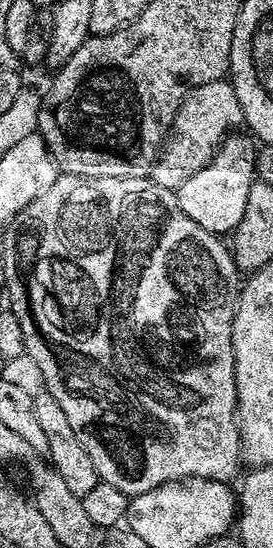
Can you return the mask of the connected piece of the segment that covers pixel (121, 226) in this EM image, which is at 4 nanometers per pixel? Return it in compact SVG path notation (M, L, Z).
M61 174L43 196L31 200L29 204L29 215L31 215L32 218L37 218L37 222L41 222L45 225L47 227L47 232L45 233L43 244L41 245L41 266L37 266L37 275L32 278L30 286L30 305L34 319L31 322L19 322L19 325L23 328L25 353L31 356L31 360L35 360L35 364L39 364L39 372L43 372L45 390L52 398L59 400L59 408L63 408L63 412L67 416L72 430L75 431L75 436L79 440L79 444L83 444L83 448L87 448L87 456L91 456L91 464L95 464L95 472L97 473L98 479L107 484L111 484L114 488L119 488L120 492L129 496L142 494L143 492L151 492L151 488L159 488L168 482L178 482L190 478L209 478L213 482L232 483L232 478L235 477L234 479L236 479L238 477L237 469L242 469L243 466L243 459L241 456L241 433L237 427L235 352L231 344L231 332L233 331L233 321L235 320L235 312L237 311L237 298L241 294L243 278L235 264L230 247L226 245L226 243L224 246L224 244L221 243L224 241L222 241L218 235L207 232L207 228L199 228L199 224L195 224L195 220L191 220L191 216L187 216L187 212L183 212L183 208L179 208L176 193L167 188L163 188L159 184L155 184L152 177L149 176L143 178L112 178L111 176L88 178L87 176Z

